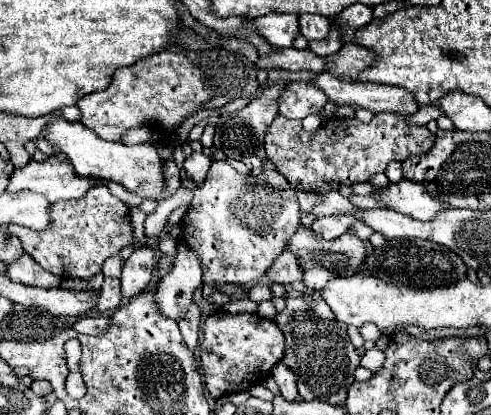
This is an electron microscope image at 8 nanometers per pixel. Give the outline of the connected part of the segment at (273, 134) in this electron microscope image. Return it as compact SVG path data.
M379 112L373 114L369 124L359 122L355 116L353 118L325 118L321 126L315 132L307 132L299 120L289 120L281 114L275 116L271 122L267 134L265 134L265 152L267 160L287 178L287 182L301 192L311 192L317 196L327 196L331 190L339 190L339 186L353 186L357 182L369 182L371 176L385 172L387 164L397 160L403 162L407 156L413 154L425 154L433 148L435 134L427 130L427 126L417 126L409 122L407 116L399 116L395 112Z

